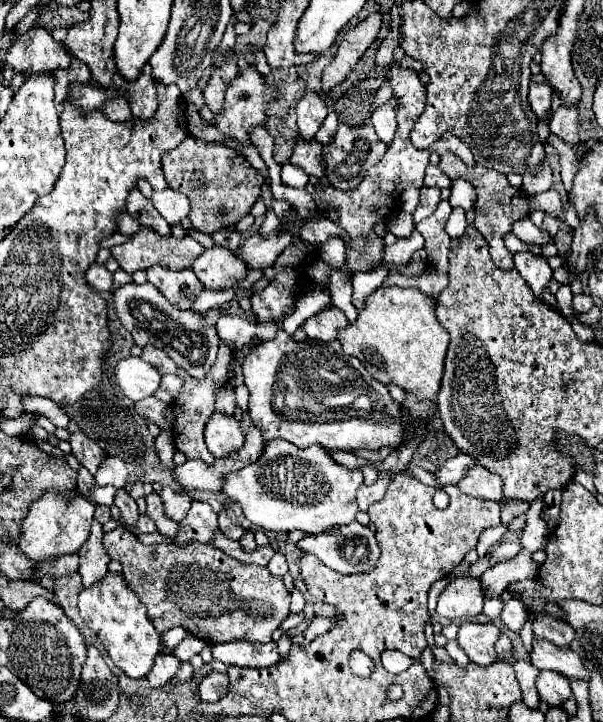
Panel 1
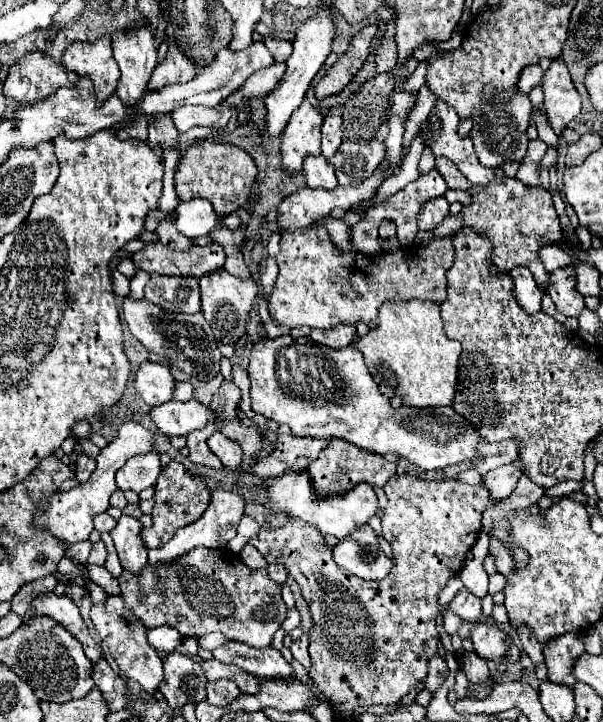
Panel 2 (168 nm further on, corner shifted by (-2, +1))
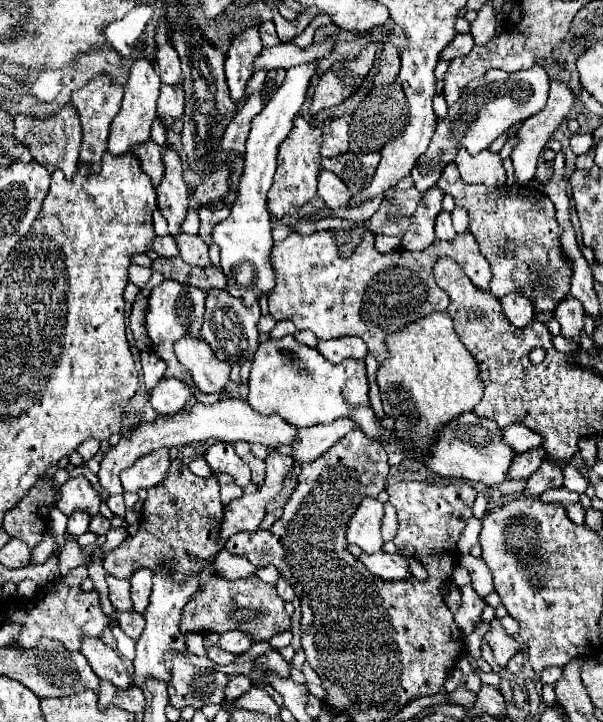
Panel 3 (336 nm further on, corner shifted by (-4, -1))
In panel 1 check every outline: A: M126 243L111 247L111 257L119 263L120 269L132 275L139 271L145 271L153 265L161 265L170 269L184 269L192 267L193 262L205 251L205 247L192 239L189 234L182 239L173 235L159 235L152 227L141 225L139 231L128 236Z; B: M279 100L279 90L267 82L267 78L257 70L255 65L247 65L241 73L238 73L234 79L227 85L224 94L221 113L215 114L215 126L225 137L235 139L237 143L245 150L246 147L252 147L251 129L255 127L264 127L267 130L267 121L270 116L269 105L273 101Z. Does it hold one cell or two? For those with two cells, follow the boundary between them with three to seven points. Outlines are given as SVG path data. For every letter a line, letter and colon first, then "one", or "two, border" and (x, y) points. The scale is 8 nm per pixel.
A: one
B: one

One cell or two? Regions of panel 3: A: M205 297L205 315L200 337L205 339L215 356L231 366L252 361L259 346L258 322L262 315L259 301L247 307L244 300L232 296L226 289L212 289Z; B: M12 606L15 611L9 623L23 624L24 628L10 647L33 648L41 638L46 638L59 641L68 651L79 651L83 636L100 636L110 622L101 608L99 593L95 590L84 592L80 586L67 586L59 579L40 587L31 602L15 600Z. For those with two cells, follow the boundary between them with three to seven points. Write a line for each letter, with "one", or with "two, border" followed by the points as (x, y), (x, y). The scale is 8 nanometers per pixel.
A: one
B: one

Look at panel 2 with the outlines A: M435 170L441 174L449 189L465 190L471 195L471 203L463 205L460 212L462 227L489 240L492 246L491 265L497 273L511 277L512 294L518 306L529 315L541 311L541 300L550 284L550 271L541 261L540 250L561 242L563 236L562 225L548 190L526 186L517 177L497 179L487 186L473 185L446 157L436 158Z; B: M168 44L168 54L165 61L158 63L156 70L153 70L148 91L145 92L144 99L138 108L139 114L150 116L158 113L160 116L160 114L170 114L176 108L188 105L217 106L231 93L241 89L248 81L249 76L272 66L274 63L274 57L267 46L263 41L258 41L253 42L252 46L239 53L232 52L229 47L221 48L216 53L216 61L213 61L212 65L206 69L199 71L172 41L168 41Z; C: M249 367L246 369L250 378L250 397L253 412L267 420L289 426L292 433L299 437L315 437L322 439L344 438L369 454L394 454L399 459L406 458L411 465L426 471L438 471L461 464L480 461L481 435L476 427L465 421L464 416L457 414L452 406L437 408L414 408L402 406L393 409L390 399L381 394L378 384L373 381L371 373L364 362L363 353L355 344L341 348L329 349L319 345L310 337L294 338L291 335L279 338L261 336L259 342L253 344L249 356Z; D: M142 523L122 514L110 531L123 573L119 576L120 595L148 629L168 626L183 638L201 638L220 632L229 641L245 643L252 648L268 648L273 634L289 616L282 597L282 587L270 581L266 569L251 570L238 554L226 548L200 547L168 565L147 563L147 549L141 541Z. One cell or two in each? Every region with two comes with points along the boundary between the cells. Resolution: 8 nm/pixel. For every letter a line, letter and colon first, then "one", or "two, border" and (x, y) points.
A: two, border (508, 273), (517, 265), (524, 266), (532, 275), (533, 280), (545, 291)
B: two, border (200, 71), (187, 81), (168, 84), (160, 90), (148, 91)
C: one
D: two, border (147, 563), (139, 574), (128, 571), (123, 572)

